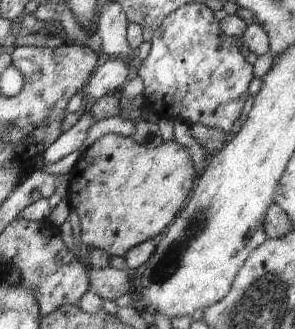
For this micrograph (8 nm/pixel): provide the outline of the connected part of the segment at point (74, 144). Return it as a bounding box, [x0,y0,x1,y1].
[43,108,96,166]

